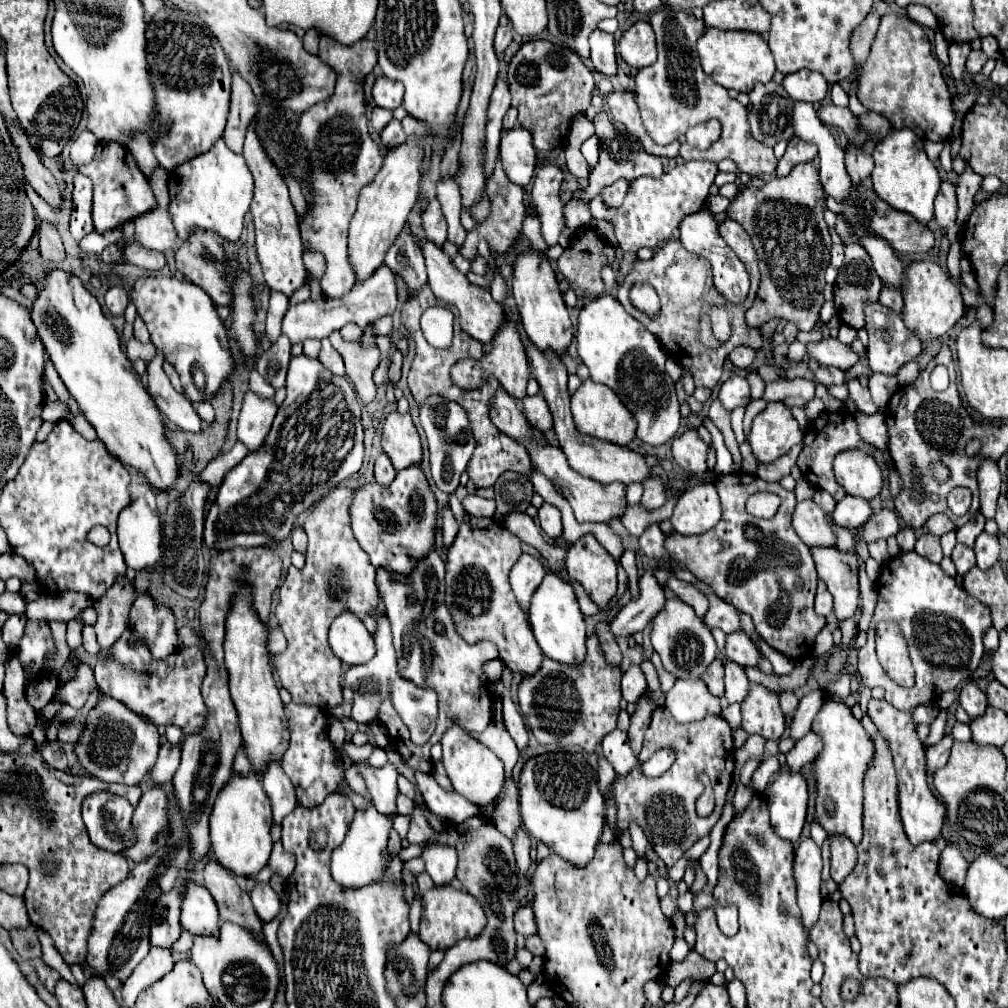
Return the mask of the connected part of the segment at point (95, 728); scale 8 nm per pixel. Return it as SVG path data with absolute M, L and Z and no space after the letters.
M99 696L99 704L89 716L89 722L77 744L77 758L87 768L87 772L103 782L139 784L157 760L159 732L147 720L137 718L117 700L107 700Z

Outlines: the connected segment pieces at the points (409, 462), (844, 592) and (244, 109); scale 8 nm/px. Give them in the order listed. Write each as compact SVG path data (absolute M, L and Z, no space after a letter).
M391 412L385 418L381 446L397 472L411 466L419 466L423 460L421 440L409 414L401 416L399 412Z
M811 548L819 578L833 594L837 620L853 616L859 608L859 560L853 552L839 548Z
M233 70L233 92L231 92L231 114L225 128L225 142L231 150L241 154L245 132L251 126L255 114L255 98L249 84L241 78L239 72Z

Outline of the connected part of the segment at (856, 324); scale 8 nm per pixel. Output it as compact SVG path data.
M859 244L845 246L845 262L839 268L839 274L837 274L837 280L835 280L835 286L833 286L837 316L847 326L851 326L855 330L865 328L865 312L863 312L865 302L877 302L879 294L881 294L881 288L883 288L883 280L877 276L875 268L873 268L873 262L871 262L869 254L865 252L865 248L861 248Z

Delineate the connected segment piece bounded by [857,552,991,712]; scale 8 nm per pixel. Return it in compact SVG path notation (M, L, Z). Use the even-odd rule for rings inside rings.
M901 552L899 556L891 558L883 568L881 574L877 578L877 604L875 604L875 612L871 618L871 626L867 630L867 644L863 648L859 648L857 654L857 674L861 678L861 684L867 688L883 688L885 690L885 700L889 704L893 704L897 710L913 710L921 704L929 704L933 700L937 700L943 692L947 690L955 690L959 684L963 684L967 678L971 678L971 674L977 670L981 656L983 656L983 636L985 632L991 628L991 612L985 604L981 604L979 600L975 600L973 596L969 596L957 582L955 578L947 576L939 564L929 562L927 558L919 556L917 552ZM877 620L893 620L897 624L901 624L901 630L905 632L905 640L909 644L911 650L911 658L913 658L913 666L915 666L915 686L910 689L904 689L898 686L881 668L875 651L875 624Z

